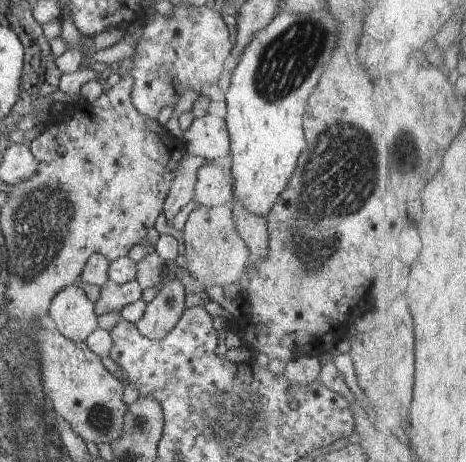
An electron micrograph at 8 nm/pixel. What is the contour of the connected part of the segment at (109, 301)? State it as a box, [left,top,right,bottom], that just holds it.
[95,280,143,314]

